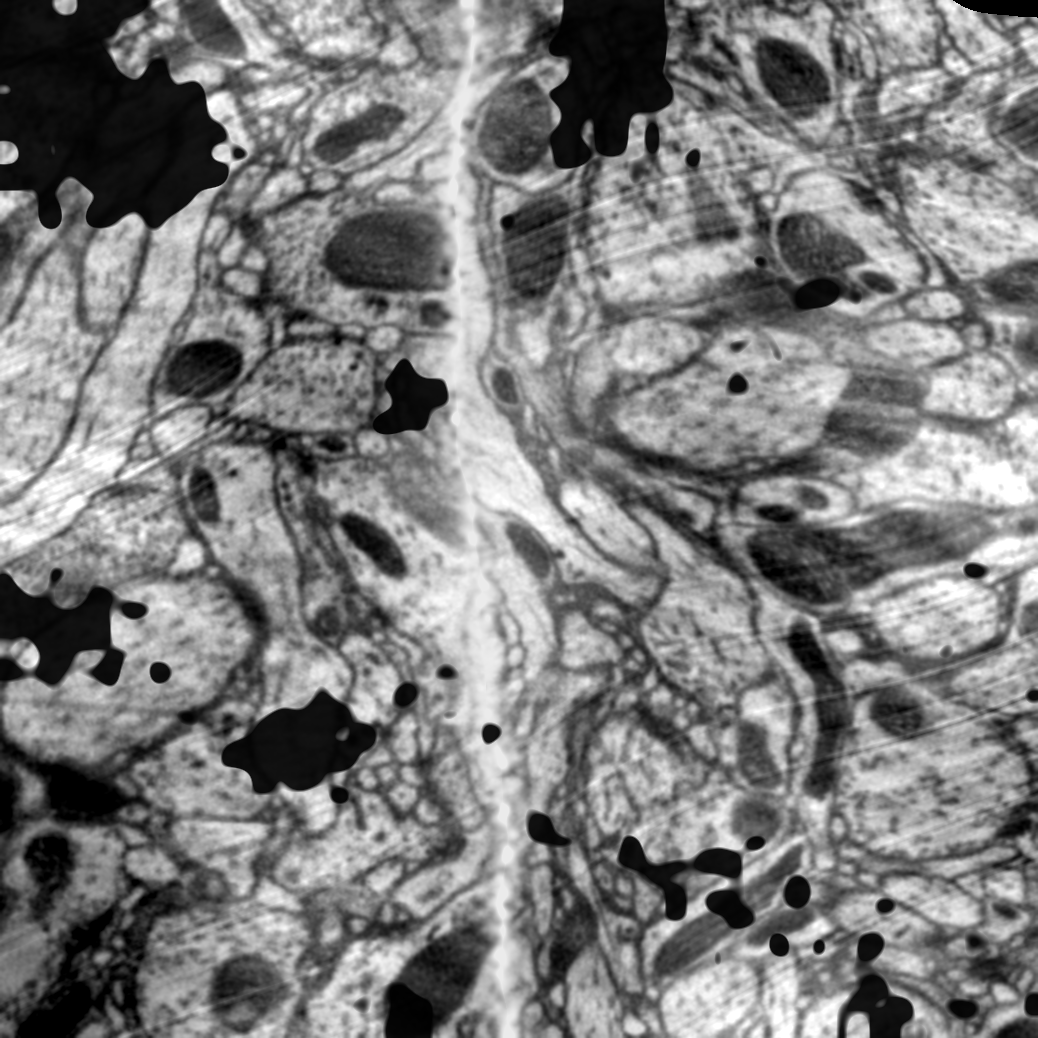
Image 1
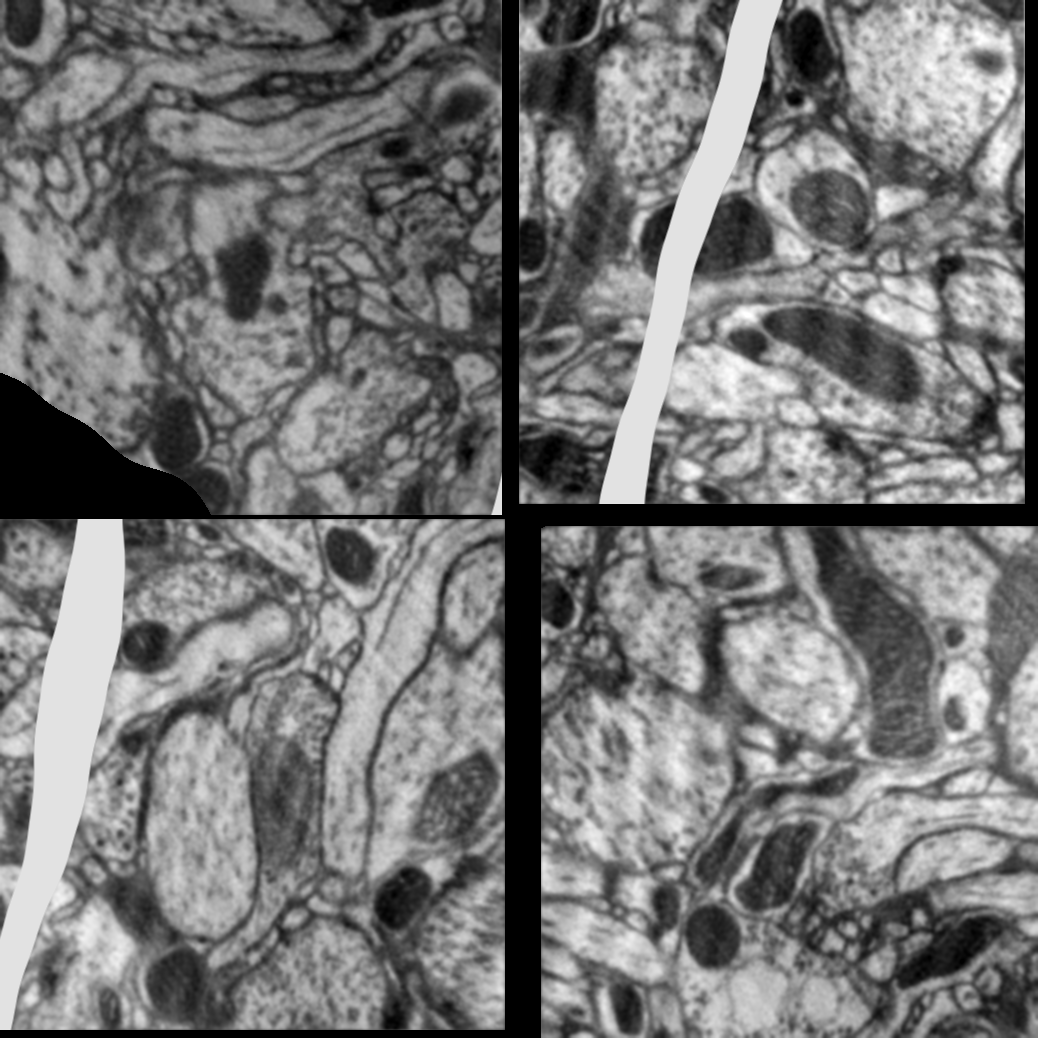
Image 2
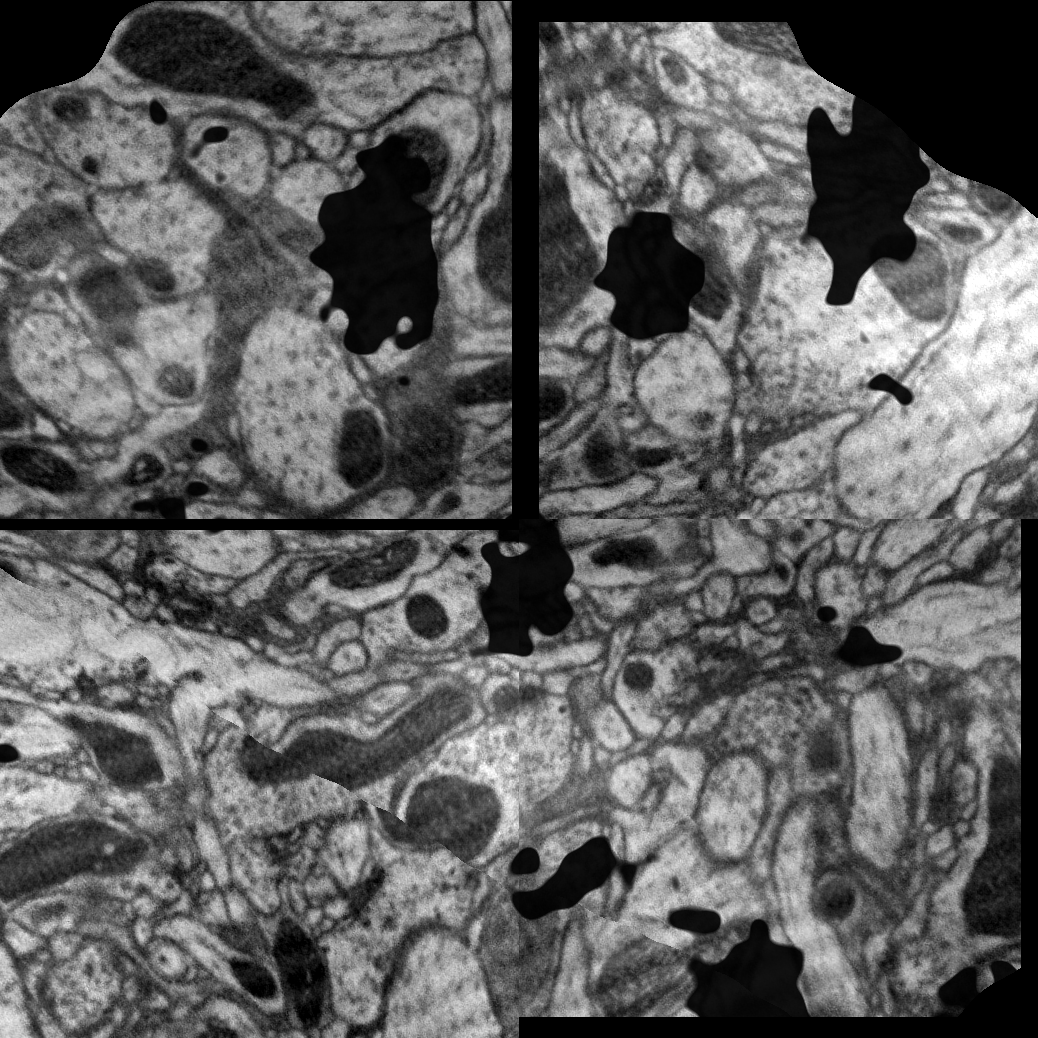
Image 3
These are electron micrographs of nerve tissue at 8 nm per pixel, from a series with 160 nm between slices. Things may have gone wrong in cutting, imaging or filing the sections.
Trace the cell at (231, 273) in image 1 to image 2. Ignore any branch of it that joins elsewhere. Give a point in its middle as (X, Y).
(956, 470)

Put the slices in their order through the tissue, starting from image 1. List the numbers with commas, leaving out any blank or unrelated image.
1, 2, 3

